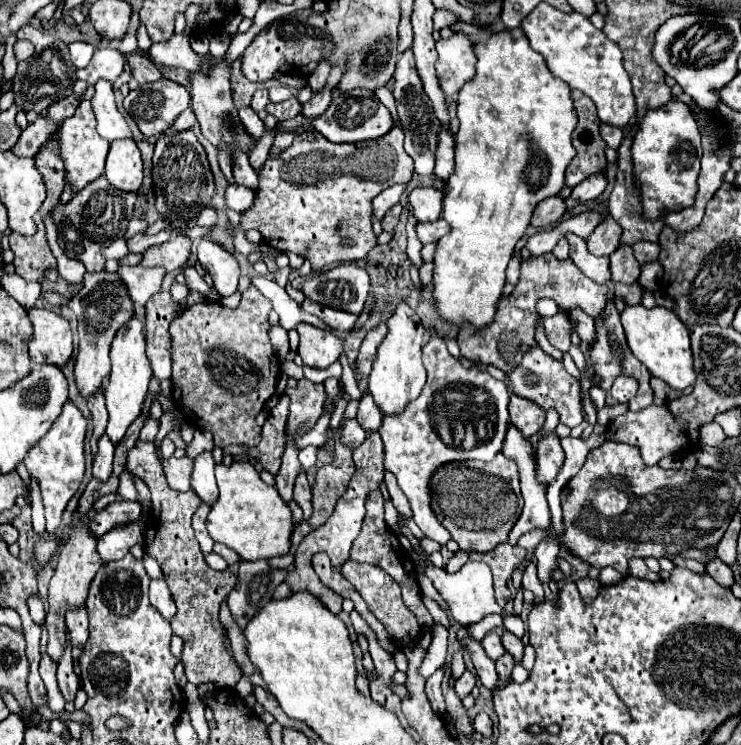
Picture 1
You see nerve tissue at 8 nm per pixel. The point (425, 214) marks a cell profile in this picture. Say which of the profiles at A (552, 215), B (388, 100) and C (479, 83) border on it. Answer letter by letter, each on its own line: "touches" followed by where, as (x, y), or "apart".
A: apart
B: apart
C: touches (442, 203)

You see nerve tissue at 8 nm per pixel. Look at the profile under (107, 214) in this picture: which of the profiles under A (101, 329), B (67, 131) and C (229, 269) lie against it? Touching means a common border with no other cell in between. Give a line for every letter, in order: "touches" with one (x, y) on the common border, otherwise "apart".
A: touches (94, 272)
B: touches (88, 183)
C: apart

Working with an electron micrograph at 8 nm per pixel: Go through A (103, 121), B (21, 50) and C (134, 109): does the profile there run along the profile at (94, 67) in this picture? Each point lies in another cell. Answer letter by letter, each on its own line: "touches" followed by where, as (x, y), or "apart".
A: touches (102, 78)
B: apart
C: apart

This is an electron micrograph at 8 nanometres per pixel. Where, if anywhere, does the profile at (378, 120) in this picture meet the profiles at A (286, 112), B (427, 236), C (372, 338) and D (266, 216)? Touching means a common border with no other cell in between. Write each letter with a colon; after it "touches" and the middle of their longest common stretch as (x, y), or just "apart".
A: touches (289, 119)
B: apart
C: apart
D: touches (355, 142)

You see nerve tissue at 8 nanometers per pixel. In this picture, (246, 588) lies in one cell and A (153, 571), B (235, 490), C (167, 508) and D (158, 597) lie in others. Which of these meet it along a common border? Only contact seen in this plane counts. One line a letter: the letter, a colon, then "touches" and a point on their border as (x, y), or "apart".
A: apart
B: touches (255, 560)
C: touches (233, 588)
D: apart

